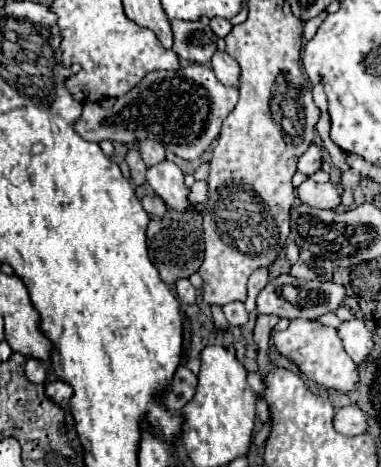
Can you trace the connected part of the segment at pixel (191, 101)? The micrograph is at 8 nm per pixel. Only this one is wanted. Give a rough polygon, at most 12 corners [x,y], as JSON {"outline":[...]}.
{"outline":[[208,65],[148,73],[78,135],[200,159],[238,103]]}

